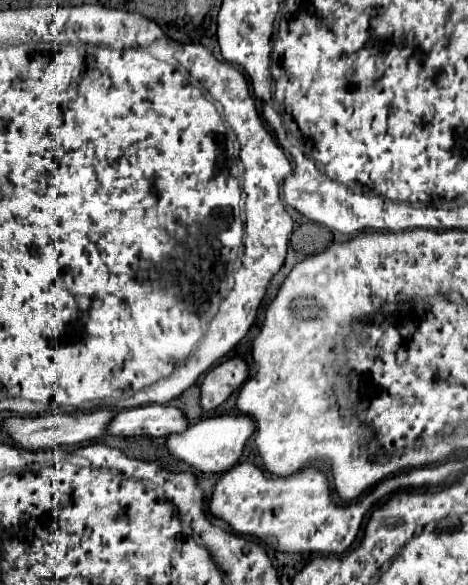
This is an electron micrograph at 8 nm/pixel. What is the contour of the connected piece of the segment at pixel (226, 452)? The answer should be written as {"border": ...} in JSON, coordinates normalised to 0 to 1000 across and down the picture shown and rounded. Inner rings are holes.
{"border":[[[470,709],[470,713],[440,713],[397,737],[359,744],[355,768],[363,778],[397,788],[402,795],[419,798],[436,809],[479,809],[483,802],[500,798],[521,771],[530,747],[543,740],[543,720],[530,709]]]}

